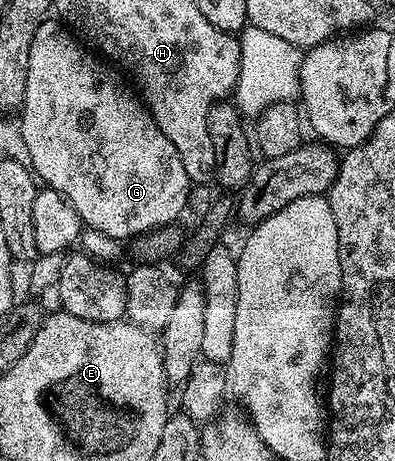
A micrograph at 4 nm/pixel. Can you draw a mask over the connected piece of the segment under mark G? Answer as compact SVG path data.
M47 18L40 26L40 30L36 30L36 38L32 38L32 50L28 54L28 90L20 109L20 115L22 115L20 127L24 146L28 146L30 155L28 164L33 175L45 187L55 188L60 194L64 194L72 202L72 206L76 206L76 214L80 214L83 225L87 229L95 228L96 231L103 232L104 235L111 236L114 240L127 239L126 241L129 241L135 236L142 235L143 232L150 232L154 228L161 227L163 224L175 223L179 219L177 216L182 211L184 213L187 211L192 187L188 174L184 174L184 162L180 162L180 154L176 154L176 146L172 142L168 142L168 138L164 138L164 130L160 130L158 123L151 118L150 109L139 99L135 89L129 83L126 85L117 76L119 73L109 63L99 59L93 51L85 52L70 35L72 32L69 27L63 26L57 19Z

